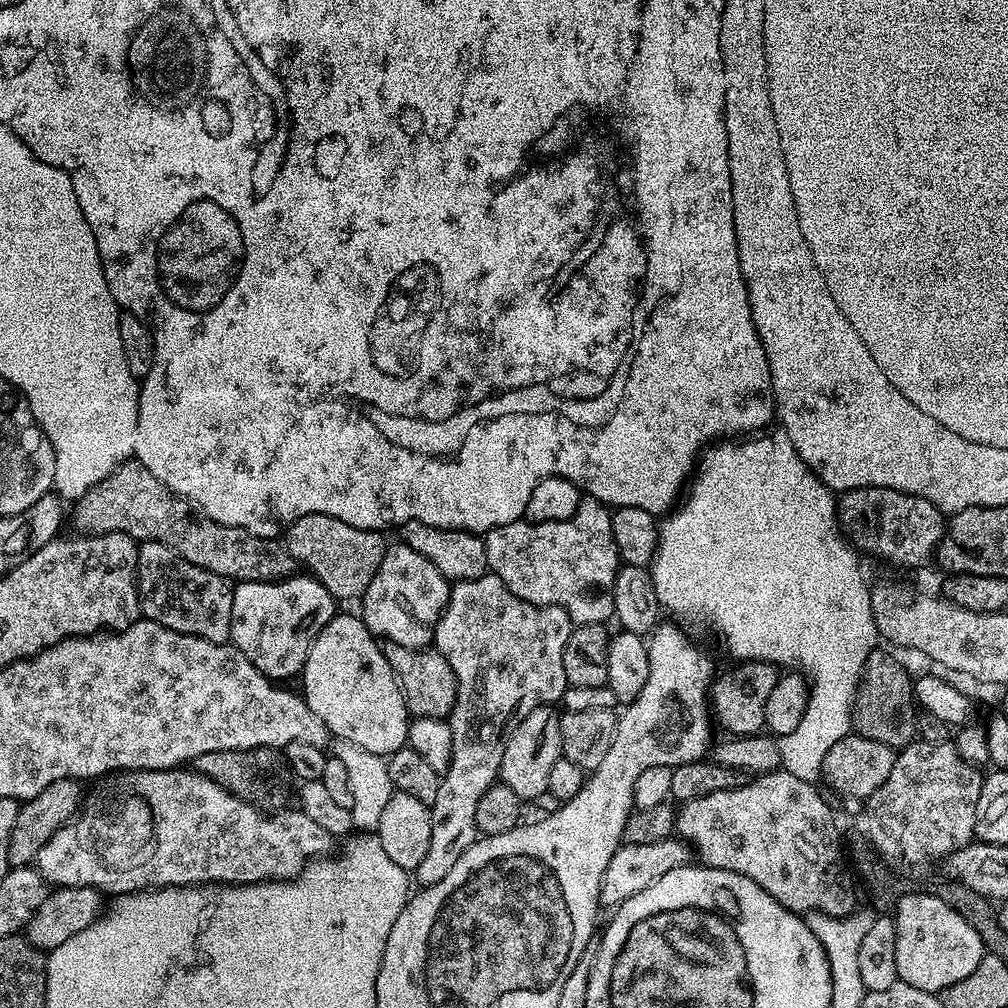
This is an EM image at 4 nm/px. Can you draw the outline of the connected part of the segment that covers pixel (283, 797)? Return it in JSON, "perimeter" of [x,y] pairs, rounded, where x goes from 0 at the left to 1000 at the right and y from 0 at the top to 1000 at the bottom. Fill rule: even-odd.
{"perimeter":[[[249,742],[243,746],[209,746],[200,748],[192,755],[193,765],[207,770],[219,778],[225,786],[230,786],[237,794],[252,799],[259,804],[278,804],[286,794],[286,774],[288,767],[281,749],[273,742]]]}

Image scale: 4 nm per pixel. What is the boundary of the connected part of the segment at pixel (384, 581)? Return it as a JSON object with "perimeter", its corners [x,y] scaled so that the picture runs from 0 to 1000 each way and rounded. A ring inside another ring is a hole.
{"perimeter":[[[393,538],[390,544],[389,541],[382,543],[379,562],[375,562],[371,577],[367,577],[360,589],[360,617],[370,631],[395,641],[426,642],[433,629],[433,618],[440,608],[445,586],[446,577],[431,558],[423,558],[415,546],[407,546],[407,542]]]}

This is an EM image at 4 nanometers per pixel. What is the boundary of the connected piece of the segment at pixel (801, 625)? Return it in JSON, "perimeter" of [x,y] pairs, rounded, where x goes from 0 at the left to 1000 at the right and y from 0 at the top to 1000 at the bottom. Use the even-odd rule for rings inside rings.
{"perimeter":[[[776,427],[769,428],[750,431],[745,435],[731,437],[722,435],[698,445],[697,455],[693,457],[685,476],[687,489],[683,493],[681,493],[682,491],[678,493],[679,501],[677,501],[677,496],[674,503],[664,507],[654,517],[655,533],[651,539],[651,552],[647,556],[645,566],[649,577],[649,589],[653,589],[656,604],[662,610],[664,607],[668,611],[664,612],[672,620],[700,619],[710,627],[718,627],[718,639],[722,642],[723,649],[727,651],[727,656],[756,655],[760,659],[771,660],[778,665],[793,665],[797,668],[801,678],[805,680],[802,685],[802,699],[792,716],[792,724],[784,724],[784,728],[780,728],[773,735],[774,753],[777,765],[788,768],[788,772],[796,772],[796,776],[810,778],[814,773],[813,765],[815,756],[819,754],[819,748],[823,748],[825,741],[830,736],[835,736],[835,732],[846,725],[845,699],[849,696],[849,684],[853,682],[853,673],[857,669],[859,653],[870,642],[871,628],[865,608],[863,579],[857,576],[857,567],[853,564],[852,554],[854,555],[854,553],[851,551],[850,545],[846,543],[833,523],[830,493],[824,484],[819,483],[804,467],[800,458],[796,458],[796,454],[792,454],[792,446],[788,446],[782,432]]]}

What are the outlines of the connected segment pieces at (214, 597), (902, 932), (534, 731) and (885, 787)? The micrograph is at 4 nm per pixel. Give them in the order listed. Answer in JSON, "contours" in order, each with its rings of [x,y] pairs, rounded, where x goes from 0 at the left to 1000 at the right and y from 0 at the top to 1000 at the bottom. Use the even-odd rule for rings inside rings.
{"contours":[[[[144,536],[135,545],[135,588],[139,594],[139,606],[146,614],[169,625],[204,633],[213,639],[227,638],[231,582],[231,576],[180,556],[155,536]]],[[[898,884],[887,898],[887,912],[889,915],[887,927],[889,970],[892,975],[901,976],[904,980],[926,986],[935,985],[942,978],[946,978],[946,974],[954,974],[954,970],[961,968],[978,947],[977,938],[969,924],[952,907],[938,897],[935,891],[925,885]]],[[[548,700],[531,702],[514,716],[511,724],[504,729],[503,738],[499,742],[496,760],[495,777],[501,778],[516,790],[517,795],[524,796],[531,790],[540,790],[546,776],[546,763],[550,756],[558,752],[556,744],[556,710]]],[[[906,736],[892,743],[883,772],[867,784],[857,802],[857,817],[862,834],[878,854],[894,853],[897,857],[925,857],[936,855],[947,845],[965,836],[968,824],[968,801],[976,779],[973,763],[960,758],[948,747],[944,736],[918,738]]]]}

